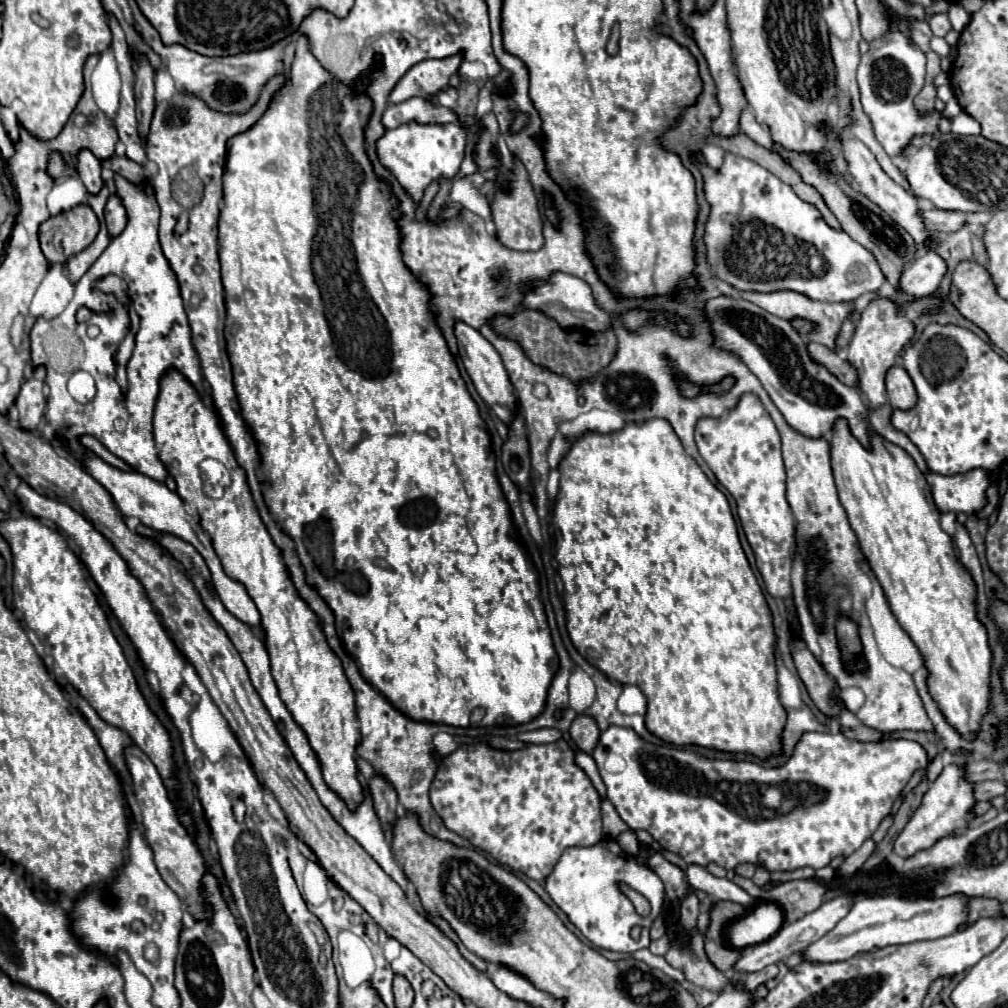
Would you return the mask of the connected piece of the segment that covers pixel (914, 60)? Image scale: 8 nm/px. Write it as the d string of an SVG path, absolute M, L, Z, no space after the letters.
M891 23L883 37L873 39L869 43L869 51L861 57L861 65L857 69L857 83L861 91L861 105L867 117L871 119L877 141L883 145L889 157L897 157L909 143L909 139L917 133L931 135L939 127L939 113L931 113L927 117L919 117L913 107L913 99L923 87L925 79L925 57L915 41L897 31Z

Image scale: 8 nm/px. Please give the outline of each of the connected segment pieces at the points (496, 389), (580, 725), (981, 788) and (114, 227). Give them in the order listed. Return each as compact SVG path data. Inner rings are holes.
M457 321L455 327L453 327L453 333L455 333L455 339L457 339L457 345L459 345L459 355L461 355L461 361L477 389L477 393L483 397L483 401L491 407L491 411L503 421L503 423L509 423L511 417L513 417L513 411L515 411L515 391L513 391L513 385L509 381L509 375L503 367L503 361L499 357L499 353L495 351L495 347L479 333L475 331L473 327L465 325L463 321Z
M577 715L571 729L569 729L569 735L571 739L575 741L575 745L585 751L585 753L591 753L593 747L597 745L597 739L599 739L599 729L595 725L595 721L587 715Z
M981 781L973 787L973 797L977 801L987 801L995 795L1003 795L1005 793L1005 783L1001 781Z
M111 195L105 205L105 223L113 237L117 237L127 227L127 211L117 195Z

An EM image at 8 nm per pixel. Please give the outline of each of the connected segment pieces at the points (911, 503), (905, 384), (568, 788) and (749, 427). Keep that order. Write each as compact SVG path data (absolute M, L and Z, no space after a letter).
M843 421L835 425L831 439L831 467L839 491L839 501L847 511L849 525L857 535L859 547L871 571L885 591L893 615L923 655L927 687L933 701L945 715L947 723L963 739L973 741L981 729L983 717L991 707L993 667L993 651L989 647L987 629L977 619L977 585L971 573L959 561L951 537L941 529L939 509L935 507L925 475L919 471L915 461L901 447L889 443L883 437L871 437L871 447L871 451L863 449L859 441L847 433L847 425L843 425Z
M893 365L887 371L885 385L887 385L887 397L889 397L891 407L911 409L915 405L915 401L917 401L915 385L901 365Z
M563 739L547 745L527 745L511 753L493 751L485 743L473 743L439 759L437 777L431 785L431 803L435 801L435 813L449 831L455 831L501 865L541 881L551 873L567 847L589 847L601 841L601 797L591 787L593 783L575 765L573 749Z
M743 393L737 405L723 417L703 417L695 425L695 441L701 457L715 473L717 481L735 497L737 513L745 537L757 557L757 569L769 595L795 609L791 569L795 545L795 517L785 497L785 463L781 437L773 419L763 409L755 393Z

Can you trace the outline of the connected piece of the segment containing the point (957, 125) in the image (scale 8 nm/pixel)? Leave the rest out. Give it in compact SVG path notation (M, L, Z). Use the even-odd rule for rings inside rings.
M959 113L953 123L951 123L951 133L957 135L979 135L981 133L981 125L967 113Z

